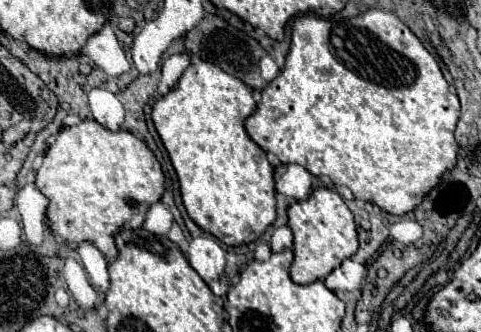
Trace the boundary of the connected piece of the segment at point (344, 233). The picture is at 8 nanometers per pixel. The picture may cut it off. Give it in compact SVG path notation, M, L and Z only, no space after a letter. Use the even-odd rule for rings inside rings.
M315 188L307 200L291 204L289 228L295 234L295 260L289 270L291 280L297 284L311 284L315 280L323 280L331 270L339 268L345 258L351 258L357 252L357 230L353 214L343 202L343 198L329 188Z

